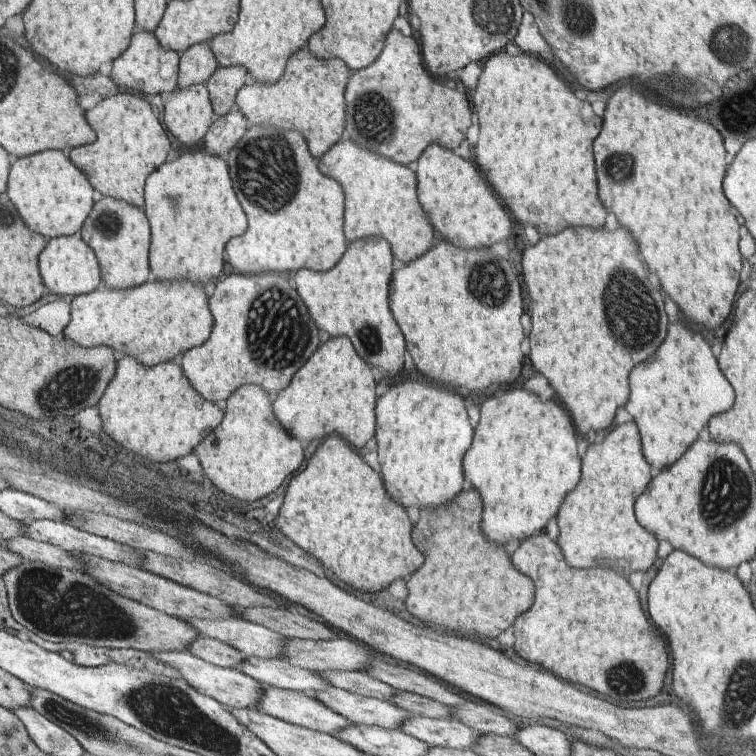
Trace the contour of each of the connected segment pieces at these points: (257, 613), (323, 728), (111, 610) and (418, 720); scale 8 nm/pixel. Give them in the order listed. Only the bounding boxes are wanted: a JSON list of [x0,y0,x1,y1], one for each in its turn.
[[236,607,339,640],[257,687,354,735],[3,561,200,653],[400,716,482,749]]

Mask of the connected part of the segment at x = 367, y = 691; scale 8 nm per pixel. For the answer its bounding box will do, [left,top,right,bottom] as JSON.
[319,671,398,701]

